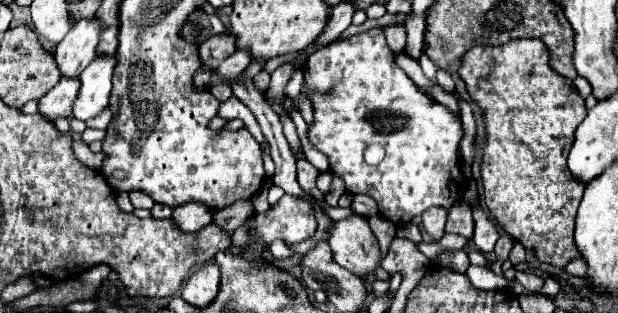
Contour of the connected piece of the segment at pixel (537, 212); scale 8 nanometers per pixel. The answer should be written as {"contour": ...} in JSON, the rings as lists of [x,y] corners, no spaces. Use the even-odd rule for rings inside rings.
{"contour":[[[510,40],[510,42],[502,44],[502,46],[474,46],[468,54],[464,54],[464,58],[460,62],[460,68],[458,68],[458,76],[464,80],[470,98],[480,106],[480,110],[484,114],[484,120],[486,120],[486,134],[488,136],[486,136],[482,164],[480,164],[480,176],[482,176],[482,184],[484,184],[484,204],[488,206],[488,210],[494,216],[494,220],[504,228],[504,232],[510,234],[516,242],[524,244],[528,250],[536,252],[536,258],[540,262],[546,262],[546,264],[554,264],[558,268],[564,268],[572,258],[580,256],[578,248],[574,246],[574,218],[576,218],[576,210],[578,210],[578,204],[580,204],[582,194],[584,194],[584,186],[578,184],[572,178],[572,174],[568,172],[568,168],[566,168],[566,156],[568,156],[570,146],[574,142],[574,130],[578,128],[578,124],[586,116],[584,102],[582,100],[576,100],[576,98],[582,98],[582,96],[578,94],[578,90],[572,84],[572,80],[556,74],[550,68],[550,52],[548,52],[548,48],[540,40]]]}

